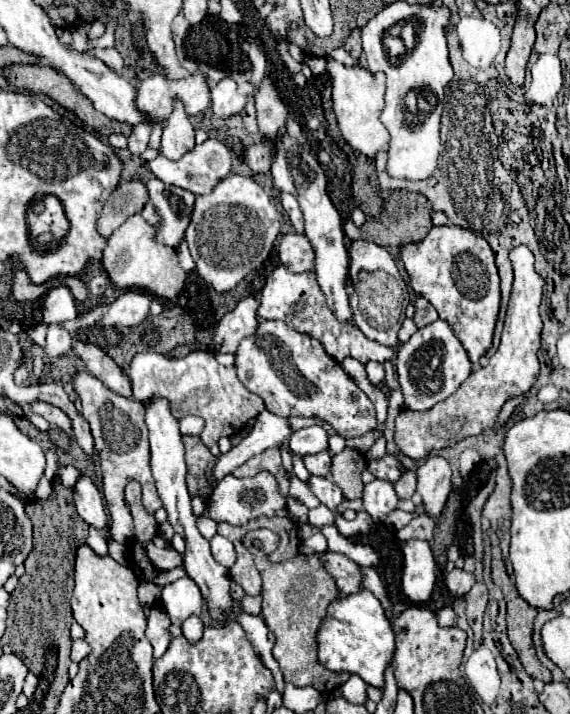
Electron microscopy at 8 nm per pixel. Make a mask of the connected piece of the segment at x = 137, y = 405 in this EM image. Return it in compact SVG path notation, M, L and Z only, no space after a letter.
M79 372L73 378L73 386L83 402L81 414L91 424L91 434L95 438L95 450L99 452L99 462L103 470L103 494L105 494L107 508L111 514L111 534L117 542L127 544L133 536L133 520L123 500L123 486L129 480L137 480L143 486L143 504L149 514L155 514L155 510L163 506L155 490L155 480L151 476L151 464L149 464L151 452L149 452L149 440L147 440L147 426L143 422L145 408L141 402L115 394L101 380L97 380L95 376L87 372Z

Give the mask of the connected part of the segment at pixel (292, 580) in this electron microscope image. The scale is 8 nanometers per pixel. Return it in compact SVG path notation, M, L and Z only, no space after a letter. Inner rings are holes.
M251 530L245 534L243 542L249 548L249 552L255 556L255 566L263 578L263 620L269 626L269 630L277 636L273 654L275 660L281 666L281 672L287 682L293 682L297 686L313 686L321 694L329 694L333 688L347 682L347 674L337 674L327 670L317 660L317 632L321 626L321 618L327 616L327 606L331 602L339 600L341 594L335 590L335 578L327 574L327 568L323 566L321 552L315 552L311 556L297 554L289 562L273 564L269 560L271 546L267 546L267 532L269 530ZM253 540L259 540L261 546L253 546Z

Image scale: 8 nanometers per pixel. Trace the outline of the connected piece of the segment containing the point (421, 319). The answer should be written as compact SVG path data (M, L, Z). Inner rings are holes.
M419 298L419 308L415 310L415 316L413 316L413 322L421 328L421 326L427 326L431 322L437 320L437 310L431 306L431 302L427 302L425 298Z

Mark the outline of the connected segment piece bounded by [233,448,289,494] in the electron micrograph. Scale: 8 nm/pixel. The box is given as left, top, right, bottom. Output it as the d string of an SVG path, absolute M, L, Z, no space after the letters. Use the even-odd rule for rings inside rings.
M275 448L275 450L265 450L263 454L257 454L257 456L249 458L243 466L235 468L233 474L241 478L241 476L253 476L253 474L257 474L257 472L261 472L261 470L269 470L269 472L275 474L275 478L277 478L277 482L279 482L279 490L281 490L283 494L289 490L289 478L287 478L287 474L285 474L283 464L281 464L279 448Z

